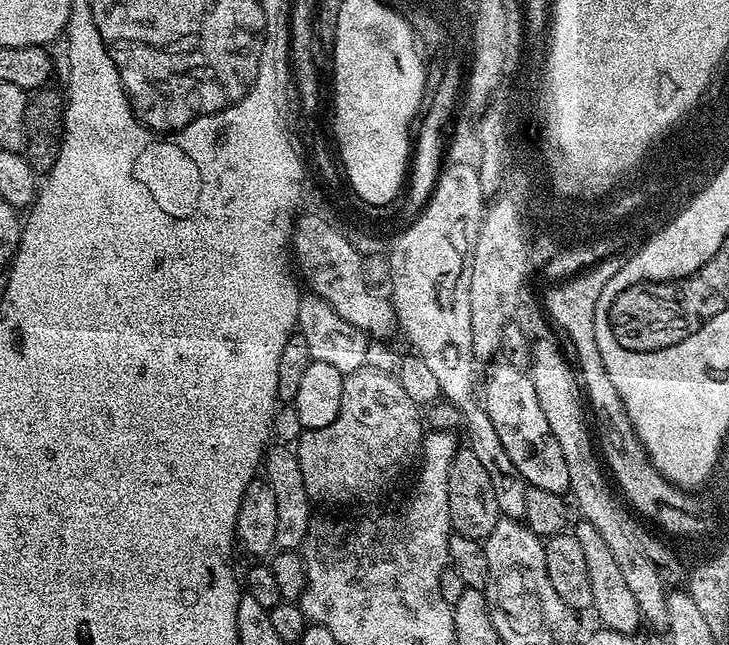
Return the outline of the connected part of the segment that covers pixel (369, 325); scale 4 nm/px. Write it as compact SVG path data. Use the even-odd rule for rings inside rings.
M305 219L300 221L296 246L308 273L307 287L315 295L321 296L338 314L342 314L350 326L361 328L369 337L380 342L387 341L387 336L397 335L396 312L392 309L391 299L384 297L383 300L378 293L368 289L364 281L364 268L360 265L362 256L352 252L352 248L348 248L340 236L329 231L328 226L320 220Z

